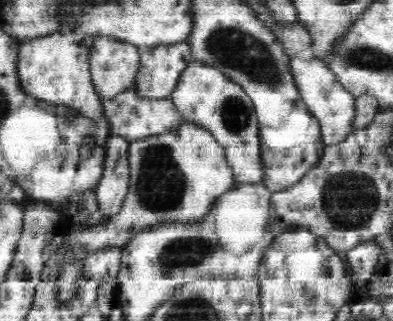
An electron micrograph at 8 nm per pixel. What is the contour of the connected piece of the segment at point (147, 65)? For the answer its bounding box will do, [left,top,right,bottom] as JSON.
[135,42,192,97]

